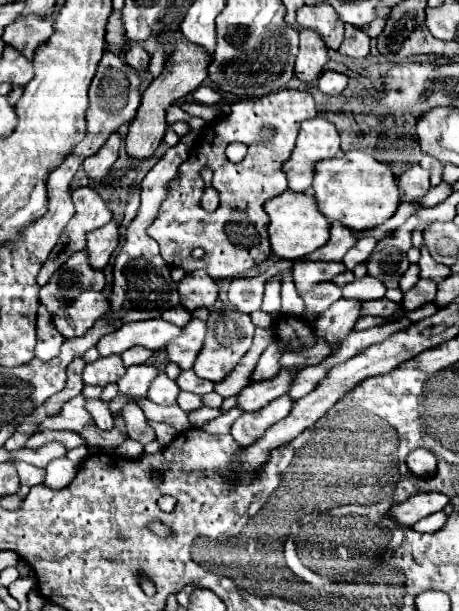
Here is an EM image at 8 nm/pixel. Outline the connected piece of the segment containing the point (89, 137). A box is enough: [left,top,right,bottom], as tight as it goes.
[72,54,140,166]

